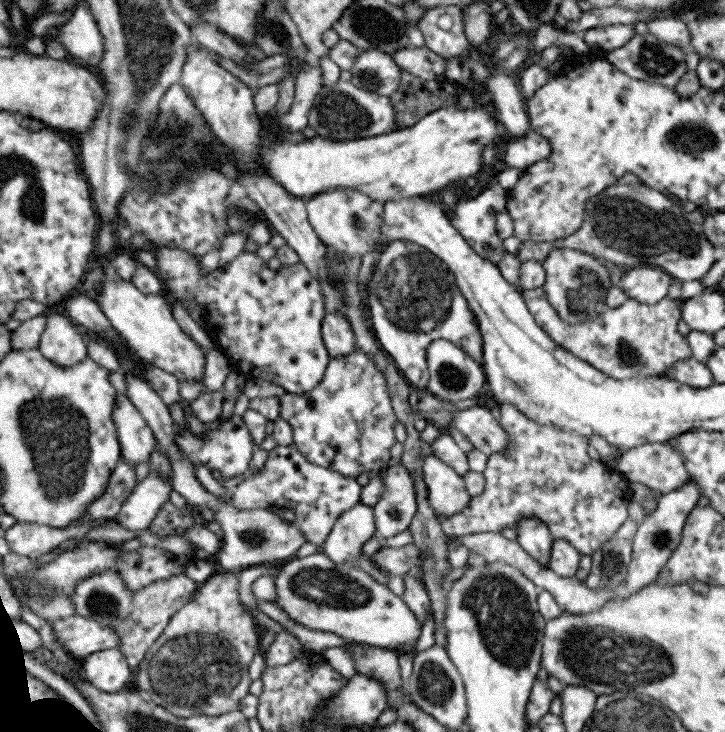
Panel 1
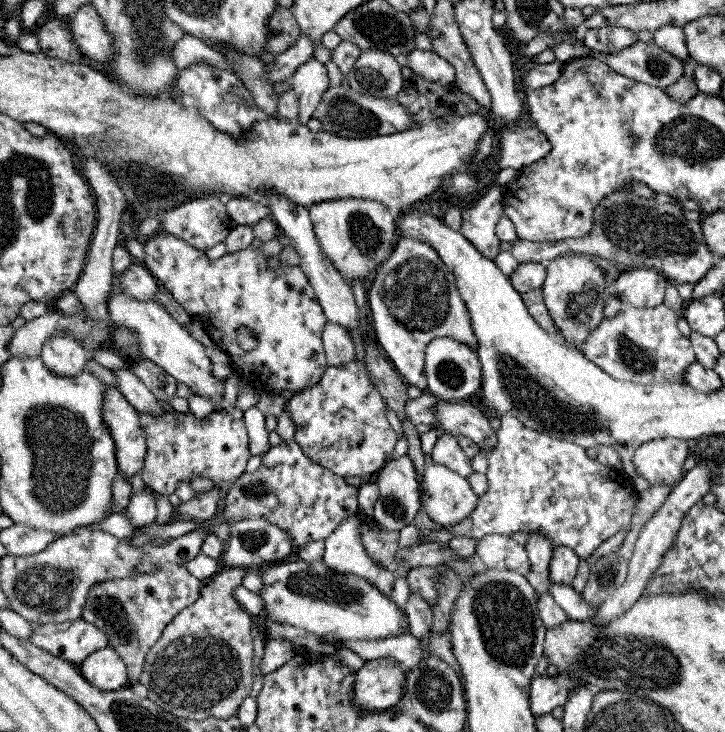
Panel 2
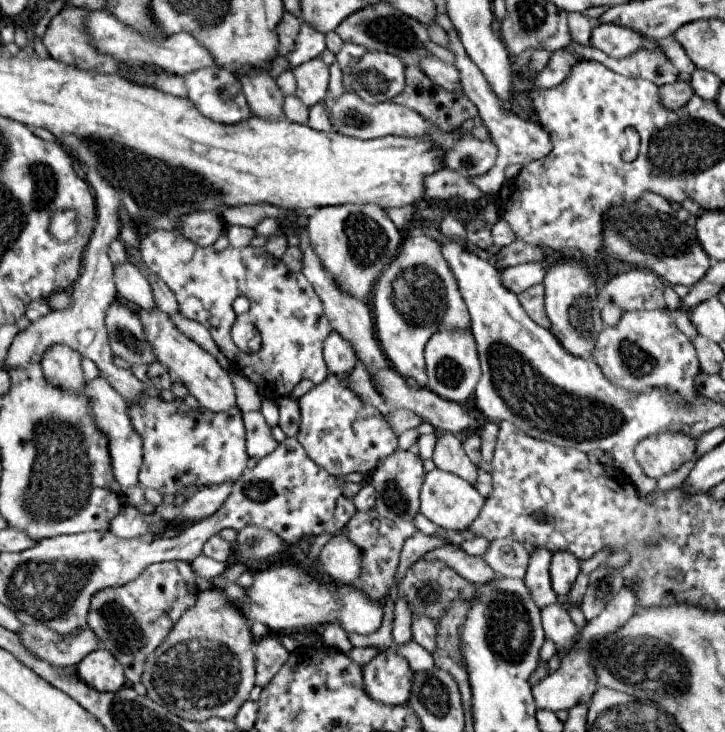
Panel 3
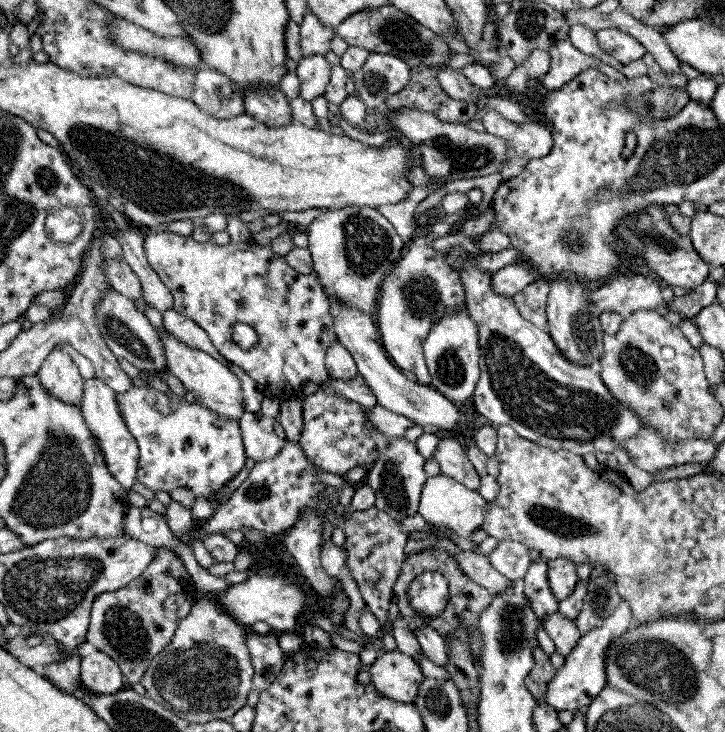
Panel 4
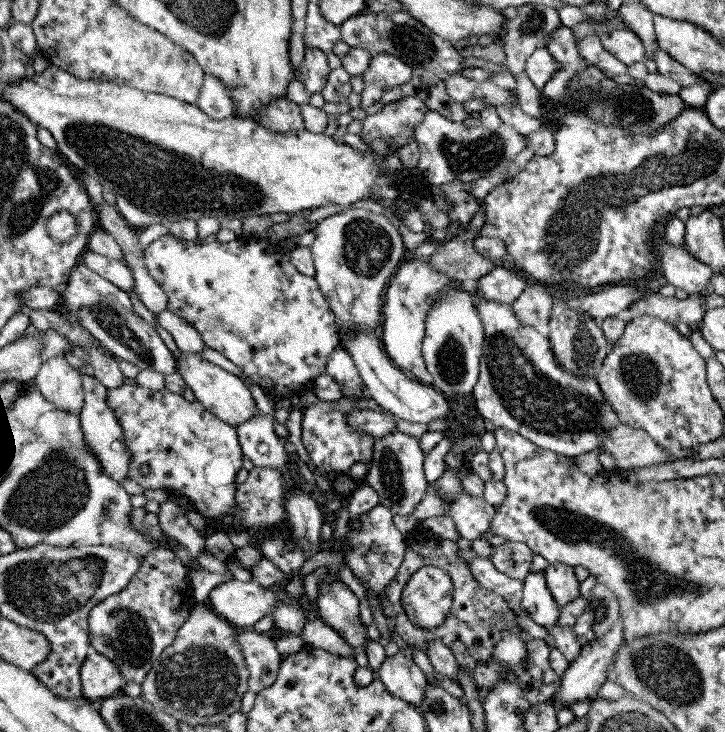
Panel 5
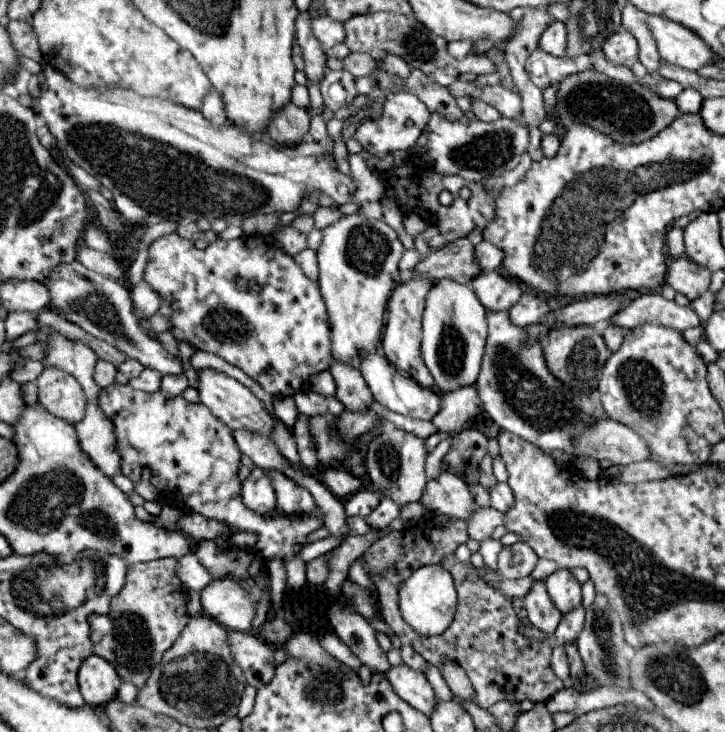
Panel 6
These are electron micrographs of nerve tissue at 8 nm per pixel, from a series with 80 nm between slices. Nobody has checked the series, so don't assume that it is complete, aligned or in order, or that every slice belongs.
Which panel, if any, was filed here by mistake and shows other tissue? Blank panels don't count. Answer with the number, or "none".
none

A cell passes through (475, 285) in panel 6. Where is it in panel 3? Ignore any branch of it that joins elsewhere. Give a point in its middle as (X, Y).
(521, 277)

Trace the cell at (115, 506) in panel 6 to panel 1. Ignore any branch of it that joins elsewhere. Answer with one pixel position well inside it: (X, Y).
(53, 429)

